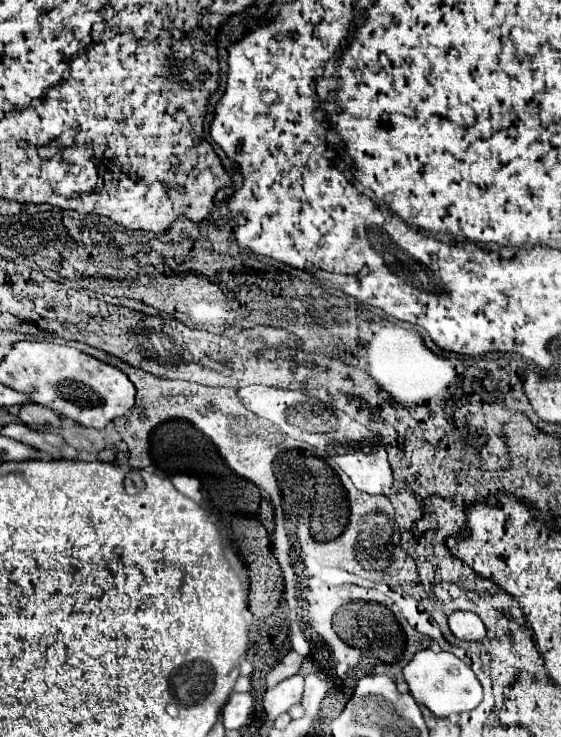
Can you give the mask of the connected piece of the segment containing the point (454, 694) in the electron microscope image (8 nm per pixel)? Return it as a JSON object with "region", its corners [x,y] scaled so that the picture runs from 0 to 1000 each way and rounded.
{"region":[[[766,881],[745,883],[734,891],[734,897],[717,908],[717,916],[742,954],[763,959],[777,973],[799,973],[802,967],[841,965],[859,951],[859,929],[848,921],[845,910],[799,883],[784,883],[784,886],[774,886]]]}

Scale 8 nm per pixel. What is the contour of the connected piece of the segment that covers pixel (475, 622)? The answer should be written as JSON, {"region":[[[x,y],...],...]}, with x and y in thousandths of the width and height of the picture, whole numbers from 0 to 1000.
{"region":[[[809,829],[799,837],[806,859],[824,870],[859,870],[866,862],[866,851],[848,832],[838,829]]]}

